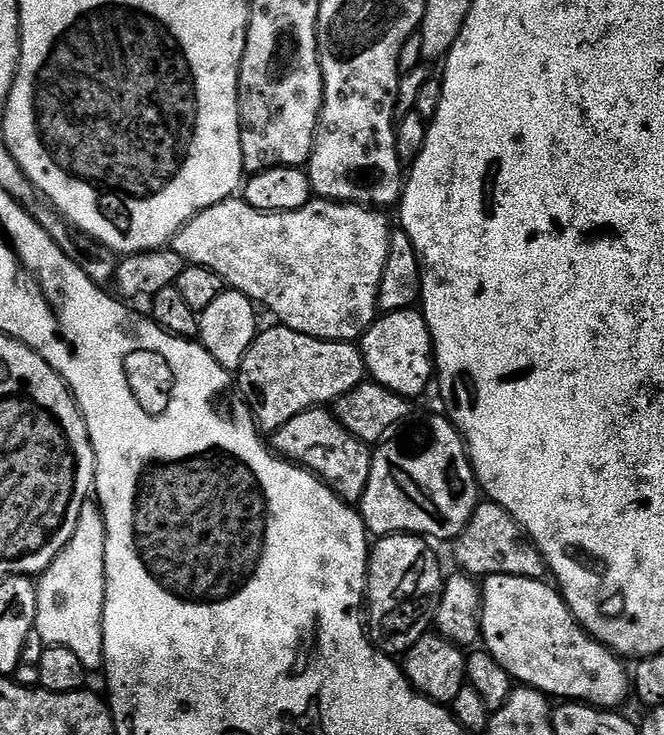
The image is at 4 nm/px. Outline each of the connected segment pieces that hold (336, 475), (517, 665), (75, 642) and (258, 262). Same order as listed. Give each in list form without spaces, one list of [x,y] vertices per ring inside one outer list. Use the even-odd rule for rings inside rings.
[[[317,406],[290,418],[290,422],[286,422],[286,426],[279,428],[271,437],[270,444],[277,456],[282,456],[285,460],[290,460],[300,465],[301,468],[308,469],[311,475],[318,477],[344,503],[356,506],[364,499],[364,491],[370,482],[373,449],[363,444],[358,438],[354,438],[354,434],[350,434],[346,426],[339,424],[335,415],[327,407]]]
[[[517,576],[487,577],[482,584],[480,634],[483,647],[510,673],[517,685],[536,688],[549,698],[561,696],[561,701],[583,702],[601,710],[619,709],[619,704],[630,696],[630,672],[627,667],[624,669],[625,661],[584,631],[563,596],[544,580]]]
[[[89,498],[78,514],[78,526],[74,526],[74,538],[50,562],[45,572],[40,573],[36,584],[38,614],[35,632],[45,646],[65,648],[78,654],[82,666],[89,672],[99,673],[104,666],[104,599],[106,598],[106,522],[104,512],[95,499]]]
[[[229,198],[212,208],[202,210],[190,222],[186,222],[178,230],[178,234],[172,239],[170,245],[172,251],[183,256],[188,264],[197,264],[206,270],[214,270],[224,279],[229,289],[235,290],[247,296],[257,305],[269,308],[277,316],[279,323],[285,328],[293,328],[295,332],[301,332],[307,336],[313,336],[319,340],[346,340],[349,342],[359,341],[360,337],[367,332],[368,327],[378,319],[378,305],[380,303],[380,283],[382,274],[386,270],[386,258],[392,241],[393,225],[388,225],[383,211],[363,204],[342,204],[335,200],[322,200],[313,198],[306,206],[302,206],[297,212],[259,212],[254,210],[243,198]]]

